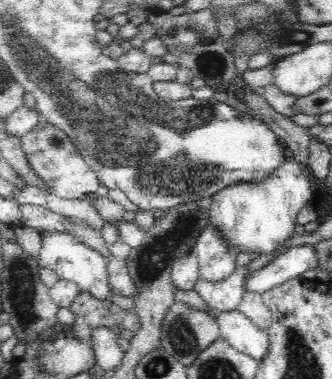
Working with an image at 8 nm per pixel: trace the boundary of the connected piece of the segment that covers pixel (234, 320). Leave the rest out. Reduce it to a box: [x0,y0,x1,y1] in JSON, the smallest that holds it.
[216,310,269,362]

